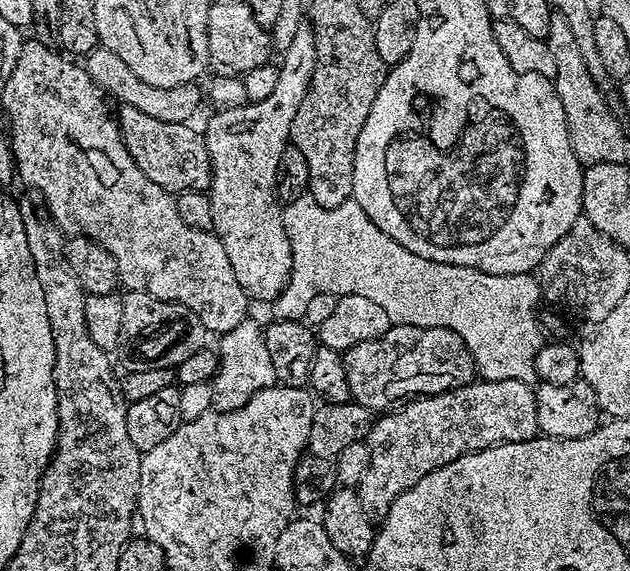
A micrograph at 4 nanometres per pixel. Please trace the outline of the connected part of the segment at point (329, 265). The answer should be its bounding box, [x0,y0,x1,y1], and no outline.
[274,194,546,384]

